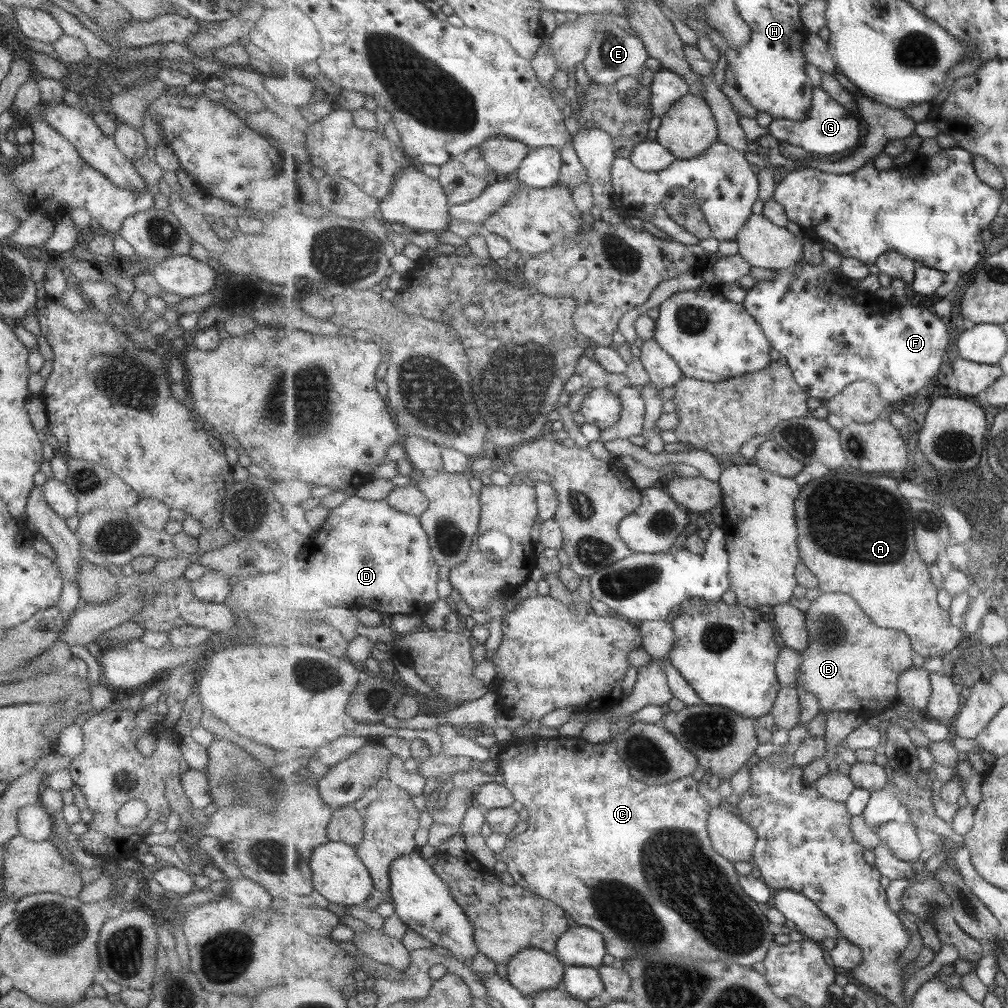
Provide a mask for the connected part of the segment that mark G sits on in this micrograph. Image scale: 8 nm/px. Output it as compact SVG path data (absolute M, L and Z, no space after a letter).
M820 84L814 86L814 108L810 112L809 118L806 118L802 121L792 121L789 119L772 119L771 123L767 127L768 132L770 132L770 135L777 140L777 143L789 143L793 146L800 146L807 152L811 153L814 158L820 158L822 156L823 159L821 160L824 161L825 158L823 156L833 156L833 154L839 154L839 152L845 152L845 150L851 150L851 148L855 148L855 146L857 146L857 142L859 142L859 134L861 134L859 126L861 126L861 124L859 123L859 119L857 119L856 114L854 114L853 110L849 110L847 107L844 107L840 102L837 102L836 99L834 99L832 95L830 95L828 91L824 89L823 85Z

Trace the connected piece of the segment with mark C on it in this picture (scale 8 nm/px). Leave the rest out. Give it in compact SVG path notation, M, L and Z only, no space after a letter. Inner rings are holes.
M621 717L617 723L615 723L611 728L611 740L603 743L589 743L583 739L583 737L563 737L556 736L552 738L531 738L530 736L522 737L522 738L513 738L509 742L503 743L503 749L499 752L499 780L501 780L504 786L507 786L509 790L512 791L514 798L519 801L523 805L523 807L529 812L529 819L527 821L528 827L518 835L515 835L509 842L505 845L505 848L501 850L500 853L495 854L496 860L499 862L504 861L506 865L508 865L508 873L515 880L515 884L519 884L526 889L532 890L535 894L540 894L541 896L548 898L549 900L555 901L563 910L565 910L566 914L571 919L572 923L577 924L579 926L588 926L597 932L601 932L604 935L605 943L607 944L608 954L612 955L616 964L621 965L625 959L631 958L633 955L644 955L649 953L659 953L666 955L685 955L686 957L693 957L694 959L721 959L736 962L741 966L753 966L755 962L764 962L766 959L767 953L771 948L771 945L774 945L775 934L771 932L771 921L768 919L768 916L761 912L761 908L759 908L759 903L755 902L753 898L751 898L742 887L740 883L739 874L737 874L737 870L735 870L735 866L733 866L733 862L728 858L725 858L724 855L718 852L718 850L712 845L712 839L710 838L710 834L708 831L708 814L709 814L709 806L707 800L701 796L701 792L699 792L698 786L698 775L691 775L688 777L683 777L677 779L677 782L669 782L669 784L663 784L661 786L649 786L649 784L641 783L640 780L637 780L632 774L629 768L628 763L621 758L621 755L618 753L617 747L614 745L614 740L621 733L627 732L631 726L633 726L633 719L629 717Z

